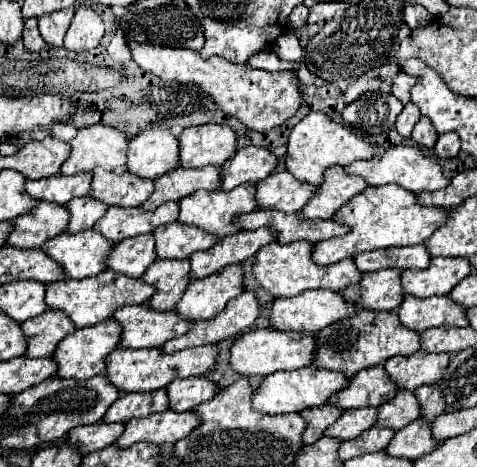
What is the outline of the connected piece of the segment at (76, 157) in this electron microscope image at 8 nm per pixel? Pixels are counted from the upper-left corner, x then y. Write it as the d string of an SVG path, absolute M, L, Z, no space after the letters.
M83 126L77 130L77 136L69 142L71 144L71 154L69 158L61 164L61 172L65 176L73 176L79 172L91 172L93 168L101 166L105 170L117 170L123 172L125 170L125 162L127 162L127 138L123 132L109 128L109 126Z

